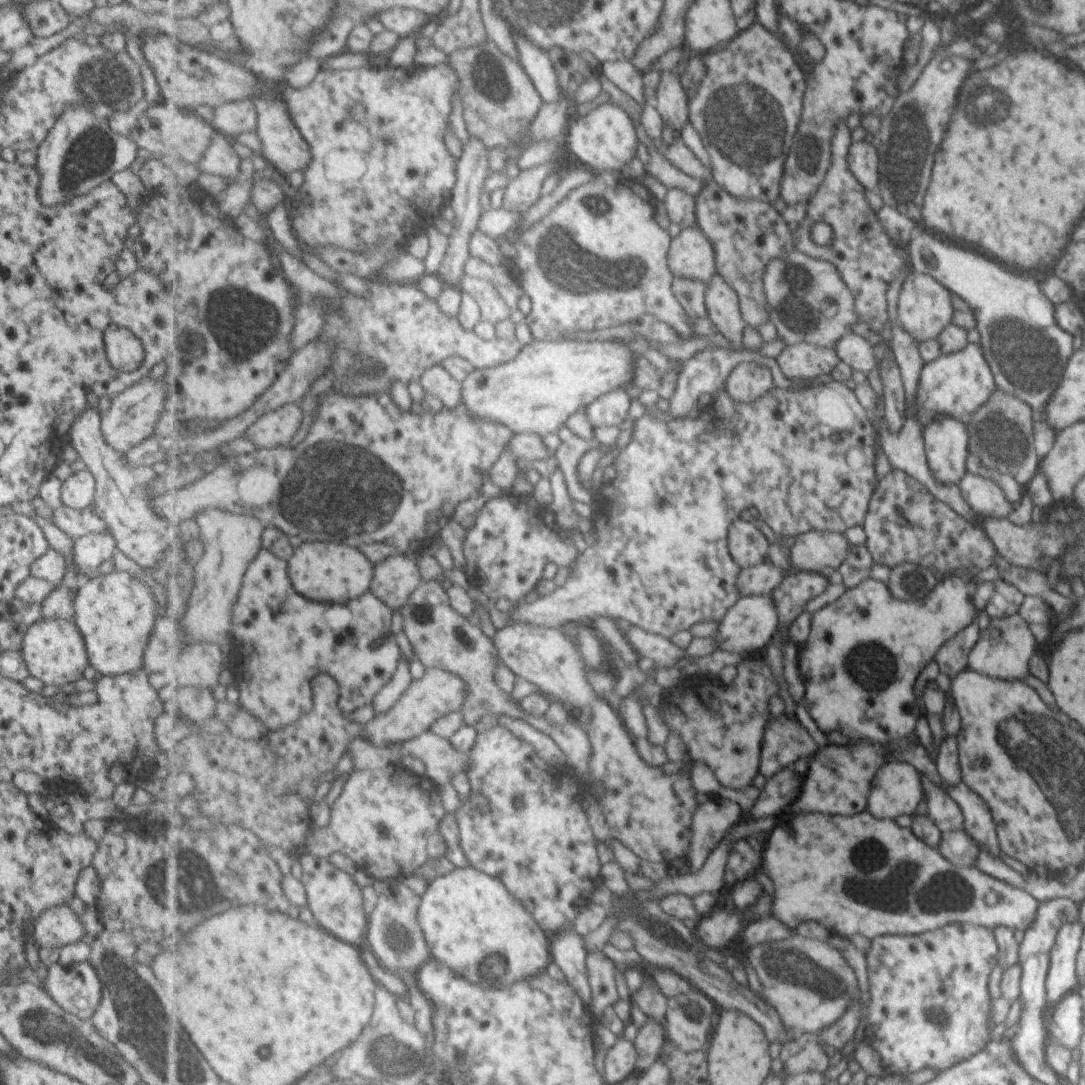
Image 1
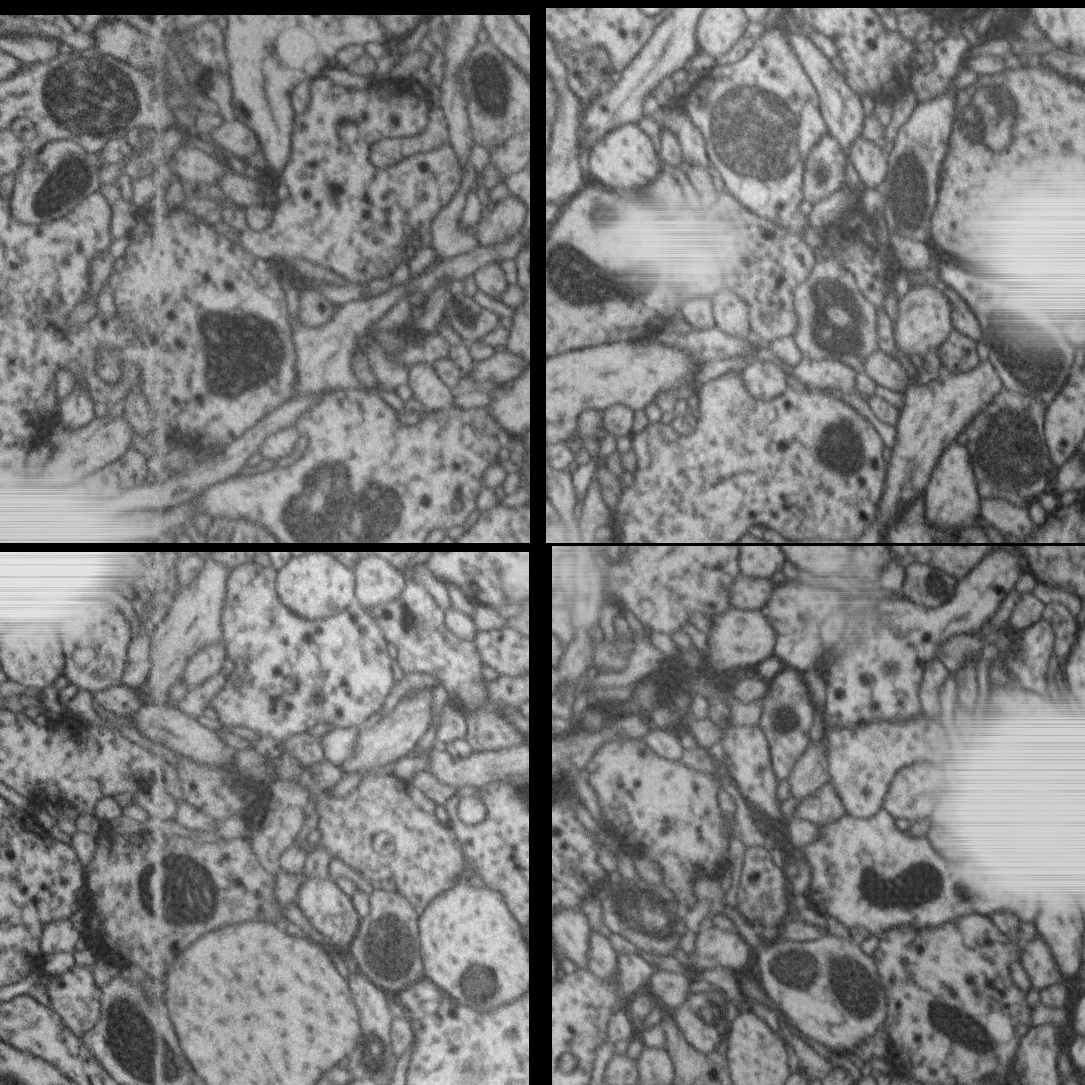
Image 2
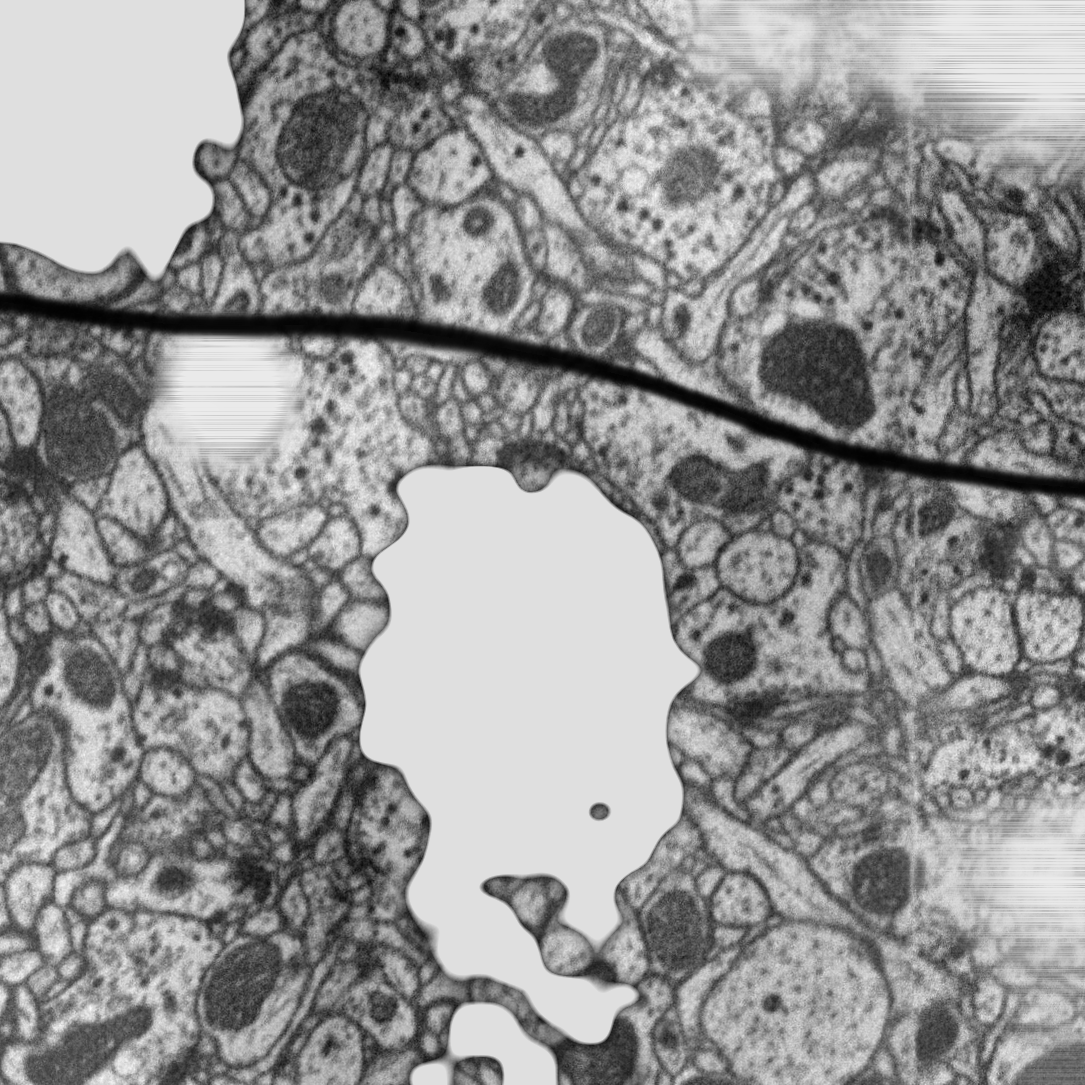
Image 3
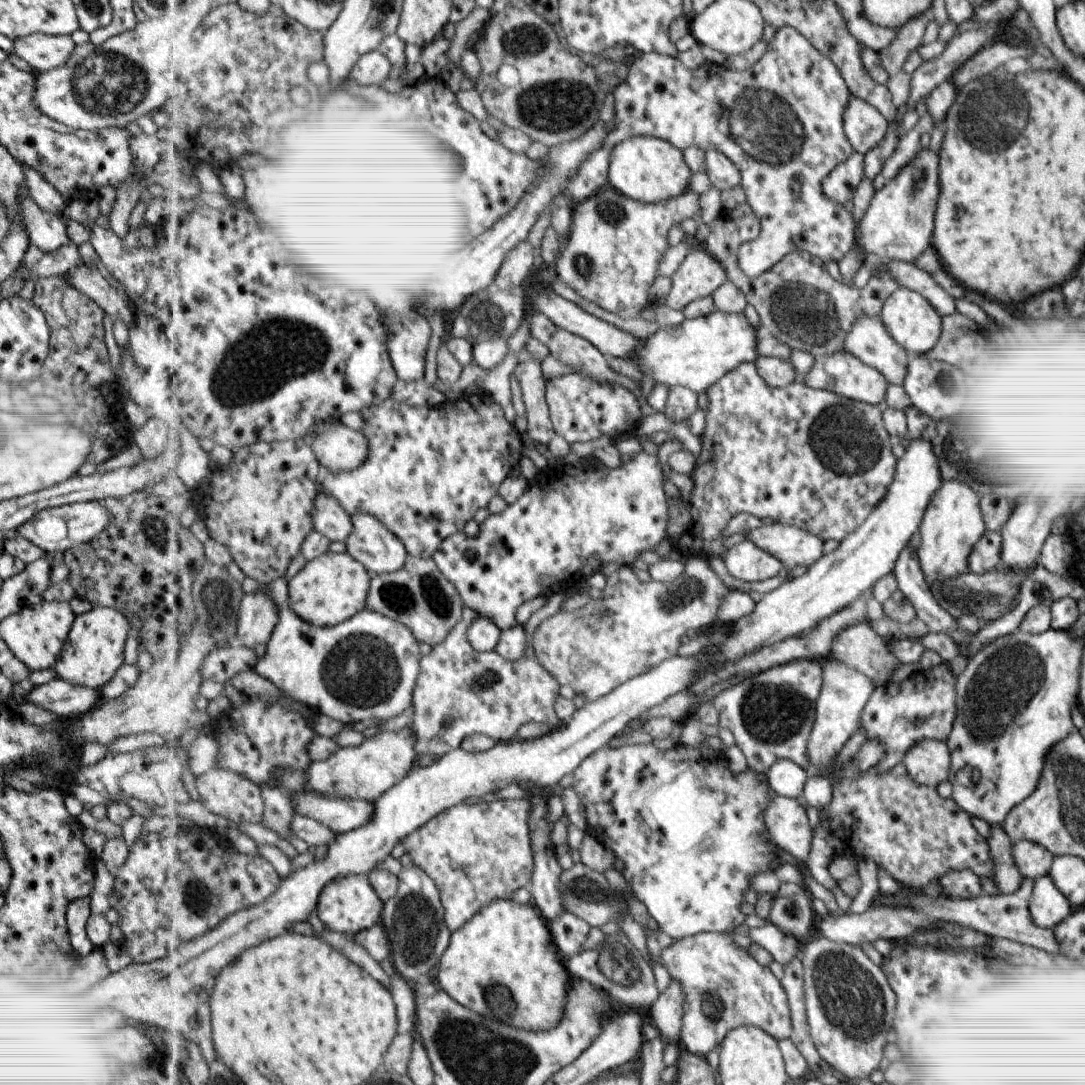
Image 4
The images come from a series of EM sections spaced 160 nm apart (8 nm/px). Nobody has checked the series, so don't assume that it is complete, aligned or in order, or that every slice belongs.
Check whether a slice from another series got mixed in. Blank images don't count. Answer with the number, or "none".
none

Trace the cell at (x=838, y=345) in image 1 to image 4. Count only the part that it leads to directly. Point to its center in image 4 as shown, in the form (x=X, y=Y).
(x=938, y=389)

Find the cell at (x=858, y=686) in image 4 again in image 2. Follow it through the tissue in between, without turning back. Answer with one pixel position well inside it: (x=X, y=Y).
(x=812, y=774)

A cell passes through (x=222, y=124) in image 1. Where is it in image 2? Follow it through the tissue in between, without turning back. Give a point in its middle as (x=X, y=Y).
(x=236, y=137)

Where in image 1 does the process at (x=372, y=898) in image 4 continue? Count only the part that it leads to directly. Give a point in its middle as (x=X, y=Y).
(x=339, y=905)

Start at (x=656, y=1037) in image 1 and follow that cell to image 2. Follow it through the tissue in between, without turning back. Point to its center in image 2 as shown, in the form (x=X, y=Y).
(x=656, y=1071)

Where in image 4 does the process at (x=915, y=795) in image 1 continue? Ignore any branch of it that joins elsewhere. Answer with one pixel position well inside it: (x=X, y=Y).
(x=928, y=764)

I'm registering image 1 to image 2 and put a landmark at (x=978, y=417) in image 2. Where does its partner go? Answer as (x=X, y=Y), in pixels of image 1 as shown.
(x=975, y=409)

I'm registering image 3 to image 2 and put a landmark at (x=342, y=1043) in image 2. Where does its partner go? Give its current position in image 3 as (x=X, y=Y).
(x=728, y=1031)

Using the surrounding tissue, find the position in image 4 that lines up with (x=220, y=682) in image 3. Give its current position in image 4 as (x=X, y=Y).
(x=865, y=689)

